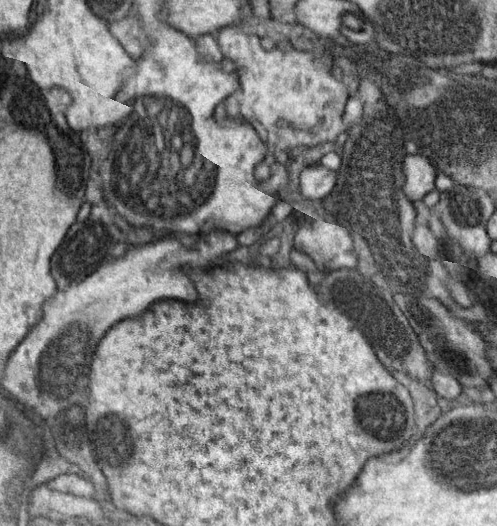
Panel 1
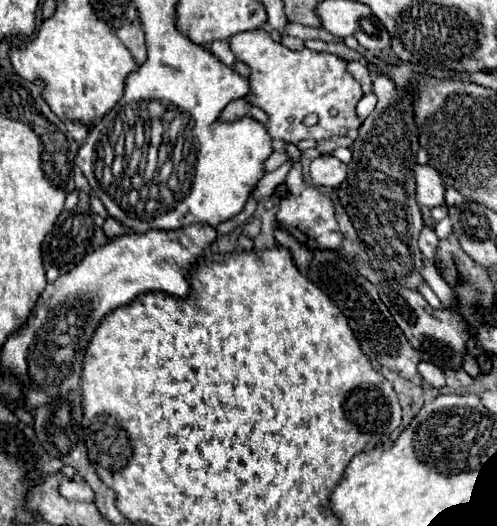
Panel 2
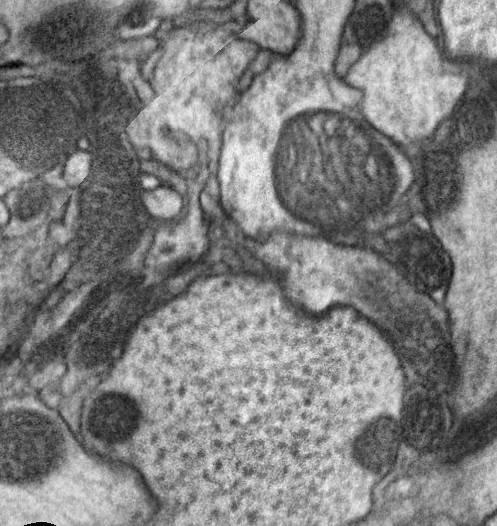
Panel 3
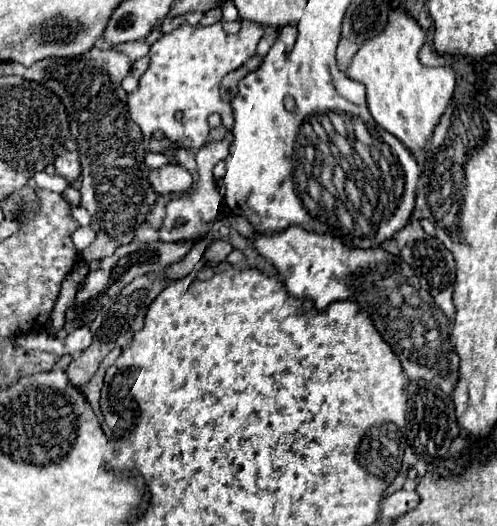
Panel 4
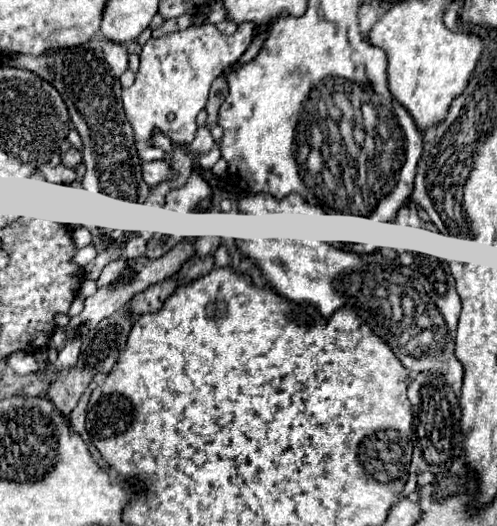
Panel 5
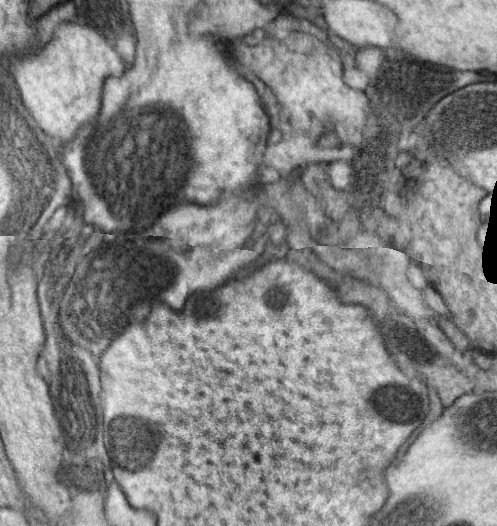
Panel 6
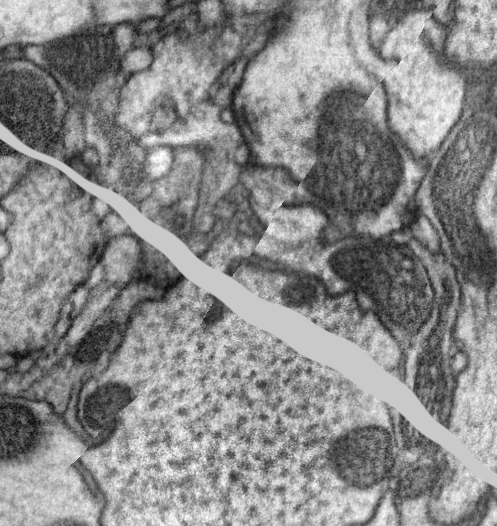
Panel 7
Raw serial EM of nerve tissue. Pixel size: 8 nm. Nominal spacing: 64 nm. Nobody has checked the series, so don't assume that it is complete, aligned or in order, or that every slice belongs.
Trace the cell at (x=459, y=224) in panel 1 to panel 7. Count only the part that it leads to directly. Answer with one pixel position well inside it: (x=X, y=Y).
(x=0, y=249)

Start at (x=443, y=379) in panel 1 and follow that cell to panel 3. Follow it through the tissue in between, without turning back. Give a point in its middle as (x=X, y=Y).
(x=41, y=378)

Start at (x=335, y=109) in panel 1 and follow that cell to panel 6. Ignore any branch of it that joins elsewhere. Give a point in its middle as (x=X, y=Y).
(x=305, y=76)

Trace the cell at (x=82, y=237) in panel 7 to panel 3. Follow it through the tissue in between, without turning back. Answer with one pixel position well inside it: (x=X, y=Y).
(x=8, y=288)

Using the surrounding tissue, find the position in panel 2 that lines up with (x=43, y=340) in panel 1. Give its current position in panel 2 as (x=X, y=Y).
(x=30, y=334)

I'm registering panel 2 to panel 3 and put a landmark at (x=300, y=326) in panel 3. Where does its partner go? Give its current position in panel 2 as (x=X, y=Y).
(x=196, y=307)

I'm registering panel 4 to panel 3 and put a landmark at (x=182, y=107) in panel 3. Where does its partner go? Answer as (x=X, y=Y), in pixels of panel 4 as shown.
(x=194, y=89)

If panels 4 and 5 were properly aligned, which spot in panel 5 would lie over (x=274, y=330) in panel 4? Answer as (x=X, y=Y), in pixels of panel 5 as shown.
(x=272, y=341)

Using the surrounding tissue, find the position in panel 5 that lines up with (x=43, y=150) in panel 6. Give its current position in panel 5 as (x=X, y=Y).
(x=443, y=146)

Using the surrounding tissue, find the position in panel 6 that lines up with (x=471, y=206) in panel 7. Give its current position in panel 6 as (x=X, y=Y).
(x=13, y=192)

